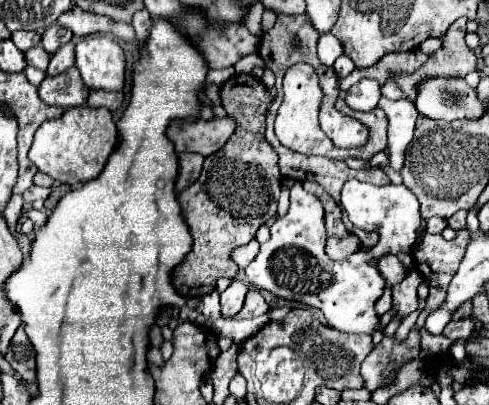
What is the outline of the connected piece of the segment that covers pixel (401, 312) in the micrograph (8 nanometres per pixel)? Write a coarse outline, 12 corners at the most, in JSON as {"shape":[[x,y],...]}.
{"shape":[[412,269],[392,287],[394,319],[418,309],[416,287],[424,277]]}

